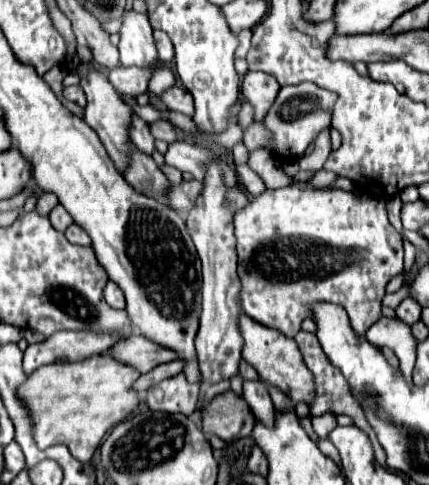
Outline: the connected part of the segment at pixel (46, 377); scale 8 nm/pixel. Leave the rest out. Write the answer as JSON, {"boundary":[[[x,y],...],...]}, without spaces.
{"boundary":[[[109,354],[81,362],[55,362],[35,370],[21,388],[21,398],[33,410],[37,446],[49,448],[65,444],[79,462],[89,464],[103,436],[139,408],[141,396],[133,388],[139,376],[141,372],[135,366],[115,360]]]}

